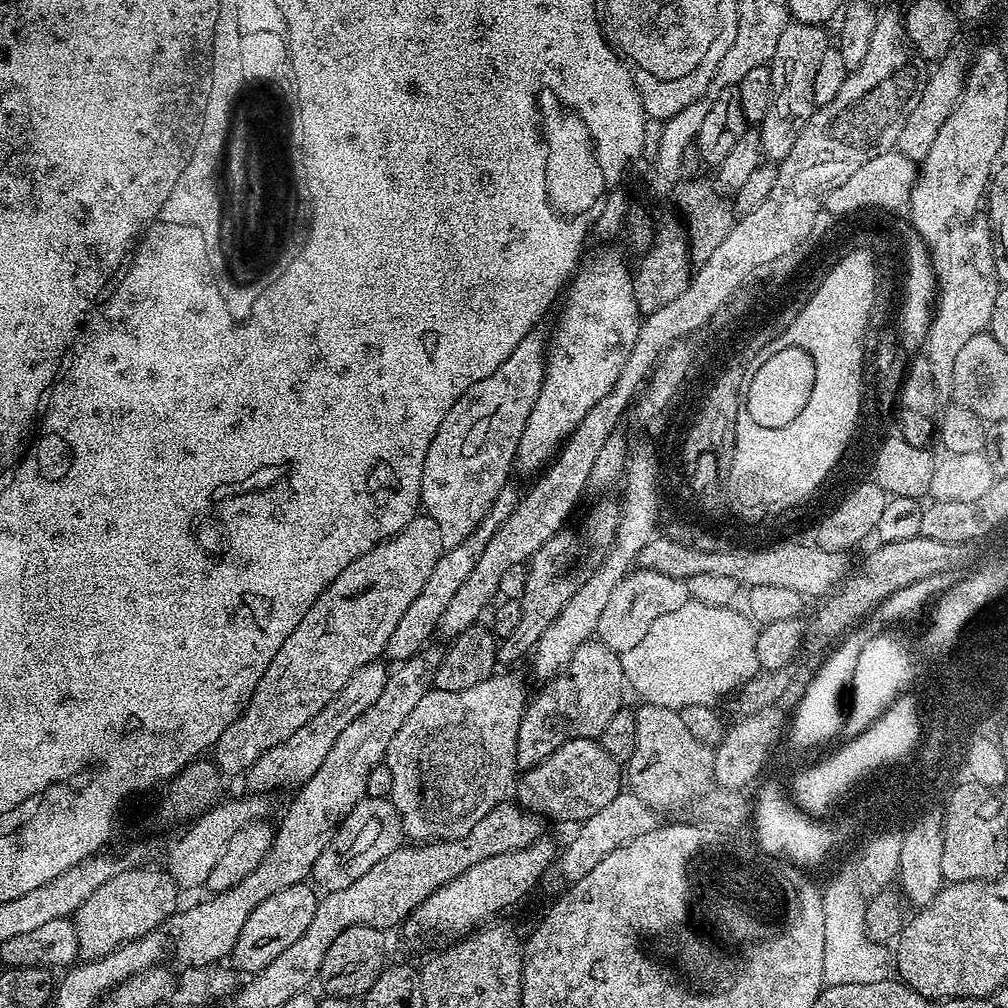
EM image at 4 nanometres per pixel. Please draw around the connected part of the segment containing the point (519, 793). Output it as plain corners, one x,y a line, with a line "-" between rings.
578,738
558,746
554,754
550,754
533,768
527,769
515,781
514,800
515,803
549,821
552,819
583,822
598,814
602,806
614,802
614,798
621,790
621,761
608,754
600,745
599,739

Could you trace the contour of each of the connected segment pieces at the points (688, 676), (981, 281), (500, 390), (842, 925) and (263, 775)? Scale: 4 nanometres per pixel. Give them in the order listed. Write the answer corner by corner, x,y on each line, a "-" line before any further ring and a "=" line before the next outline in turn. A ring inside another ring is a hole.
692,598
678,610
662,614
662,618
658,618
658,622
646,630
646,638
642,638
638,646
630,646
630,650
620,653
627,687
631,691
633,688
643,703
677,710
695,703
712,706
717,703
715,700
730,695
732,691
733,695
761,671
756,645
757,625
741,612
736,606
708,605
=
972,218
957,223
949,231
946,243
948,253
944,256
942,279
938,284
938,307
926,341
926,353
933,369
941,368
944,374
951,373
962,346
966,346
974,334
985,331
991,325
994,302
1002,287
996,273
996,246
992,225
987,219
=
534,330
514,346
514,354
510,354
490,378
474,382
474,386
450,406
450,414
442,418
442,426
438,426
434,442
430,442
430,450
426,450
420,502
423,511
438,522
444,549
466,542
478,522
486,518
494,498
498,498
498,490
510,483
508,475
514,472
518,438
522,438
530,410
534,410
534,402
538,402
545,363
546,336
=
840,876
837,880
829,882
828,888
823,889
823,894
826,914
825,985
865,984
889,979
890,952
885,945
869,940
866,934
864,925
866,900
865,897
860,897
859,886
850,877
=
377,662
362,666
362,670
353,674
350,682
342,686
340,693
330,702
326,702
326,706
318,710
318,714
314,714
314,718
310,718
306,726
294,730
290,738
278,742
278,746
270,746
266,754
258,757
246,773
249,788
247,791
252,794
269,794
268,792
276,792
279,788
295,790
305,784
314,774
314,770
322,766
326,754
334,750
334,742
338,742
342,730
346,730
346,726
350,726
350,722
358,718
358,714
370,710
370,706
378,702
379,696
382,695
382,686
386,686
389,674
389,669
383,668
382,665
383,663

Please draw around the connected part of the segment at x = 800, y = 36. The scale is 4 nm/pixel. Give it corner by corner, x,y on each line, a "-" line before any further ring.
789,22
778,38
778,50
774,50
770,61
772,70
772,89
774,98
763,123
758,126
760,141
765,157
769,161
779,162
790,154
798,134
810,122
818,105
814,102
814,74
822,66
822,54
830,47
825,29
811,22

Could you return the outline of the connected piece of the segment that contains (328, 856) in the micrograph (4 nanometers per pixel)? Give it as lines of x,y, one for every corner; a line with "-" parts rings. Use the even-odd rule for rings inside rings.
365,798
359,800
348,812
348,817
336,827
332,841
318,854
318,862
312,867
311,883
325,893
342,890
350,882
358,882
370,866
382,862
402,844
400,817
396,815
388,798

